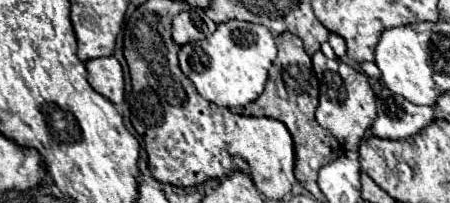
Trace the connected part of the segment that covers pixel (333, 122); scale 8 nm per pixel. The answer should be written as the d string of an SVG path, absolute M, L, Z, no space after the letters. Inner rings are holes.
M322 52L312 56L312 64L320 82L320 104L316 108L318 124L330 130L346 150L356 150L366 130L376 120L376 96L368 84L368 76L338 58L328 60Z

